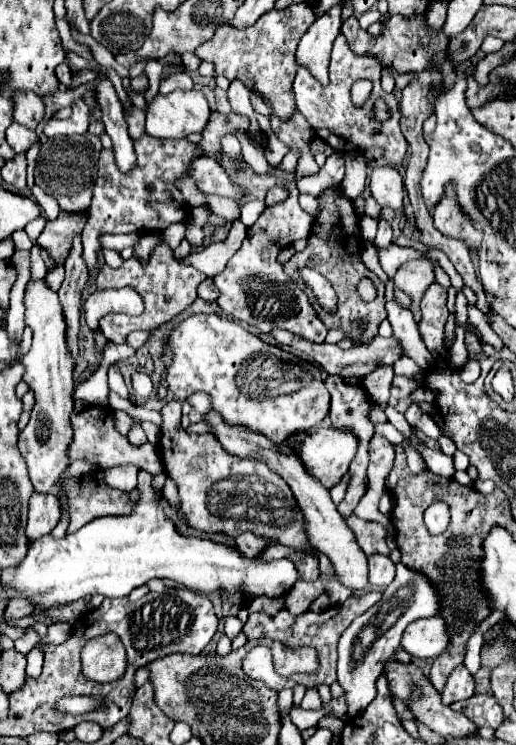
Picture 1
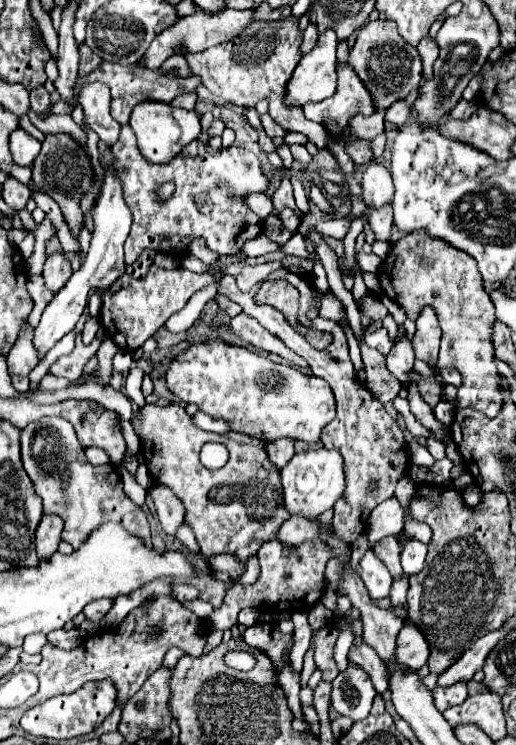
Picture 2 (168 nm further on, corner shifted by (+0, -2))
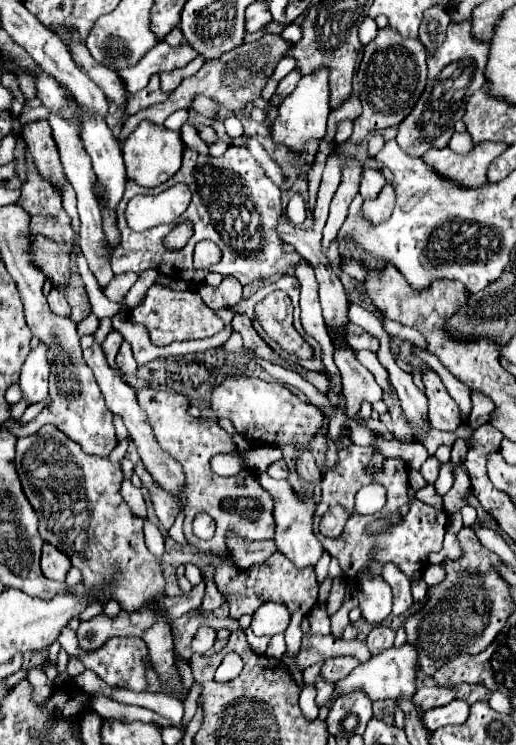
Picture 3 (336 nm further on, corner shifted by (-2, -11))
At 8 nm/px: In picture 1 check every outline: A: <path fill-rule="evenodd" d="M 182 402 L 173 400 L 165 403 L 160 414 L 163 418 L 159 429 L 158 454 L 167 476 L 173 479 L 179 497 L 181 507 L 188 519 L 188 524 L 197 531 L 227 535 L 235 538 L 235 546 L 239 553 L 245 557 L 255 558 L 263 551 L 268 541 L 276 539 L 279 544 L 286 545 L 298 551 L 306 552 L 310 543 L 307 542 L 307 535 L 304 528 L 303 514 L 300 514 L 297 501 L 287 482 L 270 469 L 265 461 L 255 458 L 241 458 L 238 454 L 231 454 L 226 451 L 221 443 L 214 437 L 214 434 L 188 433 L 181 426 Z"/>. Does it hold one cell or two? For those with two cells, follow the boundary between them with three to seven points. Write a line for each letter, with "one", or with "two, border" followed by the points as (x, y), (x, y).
A: two, border (235, 538), (247, 531), (265, 537), (268, 540)

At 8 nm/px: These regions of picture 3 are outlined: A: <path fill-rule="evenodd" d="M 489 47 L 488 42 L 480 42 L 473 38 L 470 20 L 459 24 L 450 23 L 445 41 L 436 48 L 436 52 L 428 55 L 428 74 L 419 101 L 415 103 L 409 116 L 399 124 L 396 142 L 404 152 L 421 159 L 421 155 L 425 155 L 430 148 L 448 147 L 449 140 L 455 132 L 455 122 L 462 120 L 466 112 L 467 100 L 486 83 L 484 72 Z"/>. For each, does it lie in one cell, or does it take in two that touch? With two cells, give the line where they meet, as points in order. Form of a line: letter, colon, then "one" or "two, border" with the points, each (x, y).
A: one

